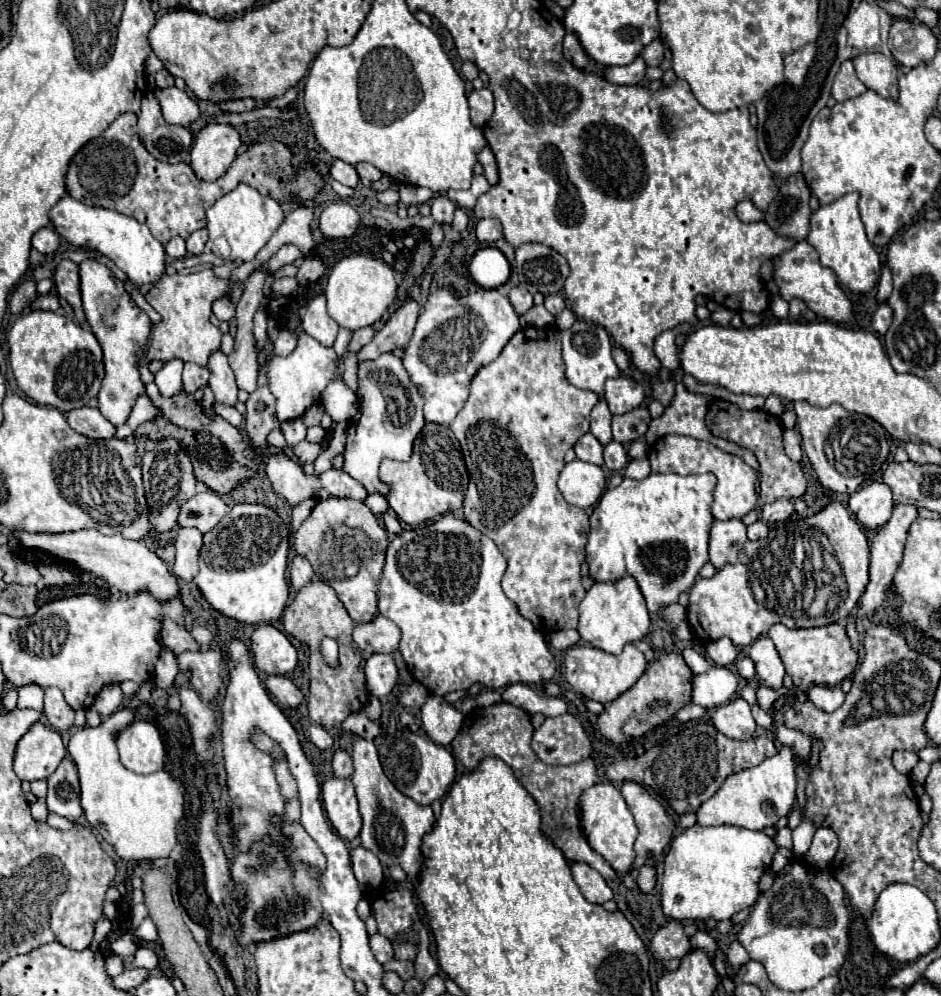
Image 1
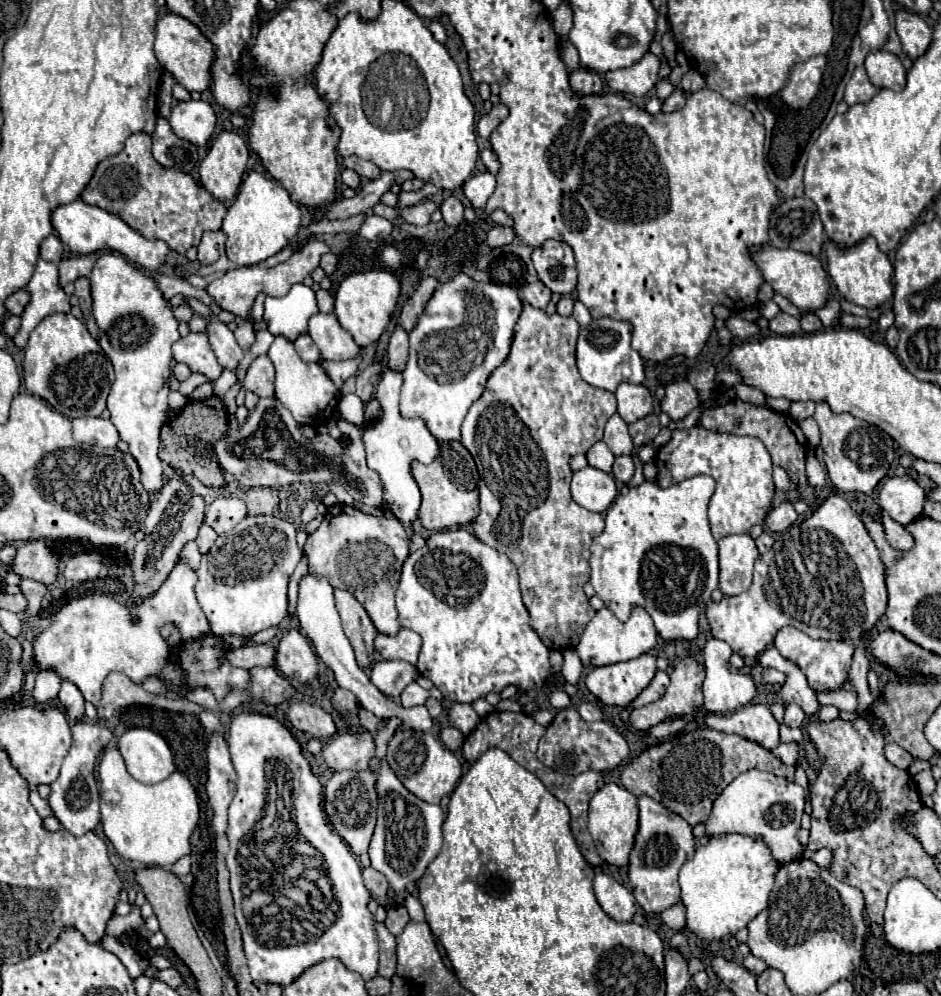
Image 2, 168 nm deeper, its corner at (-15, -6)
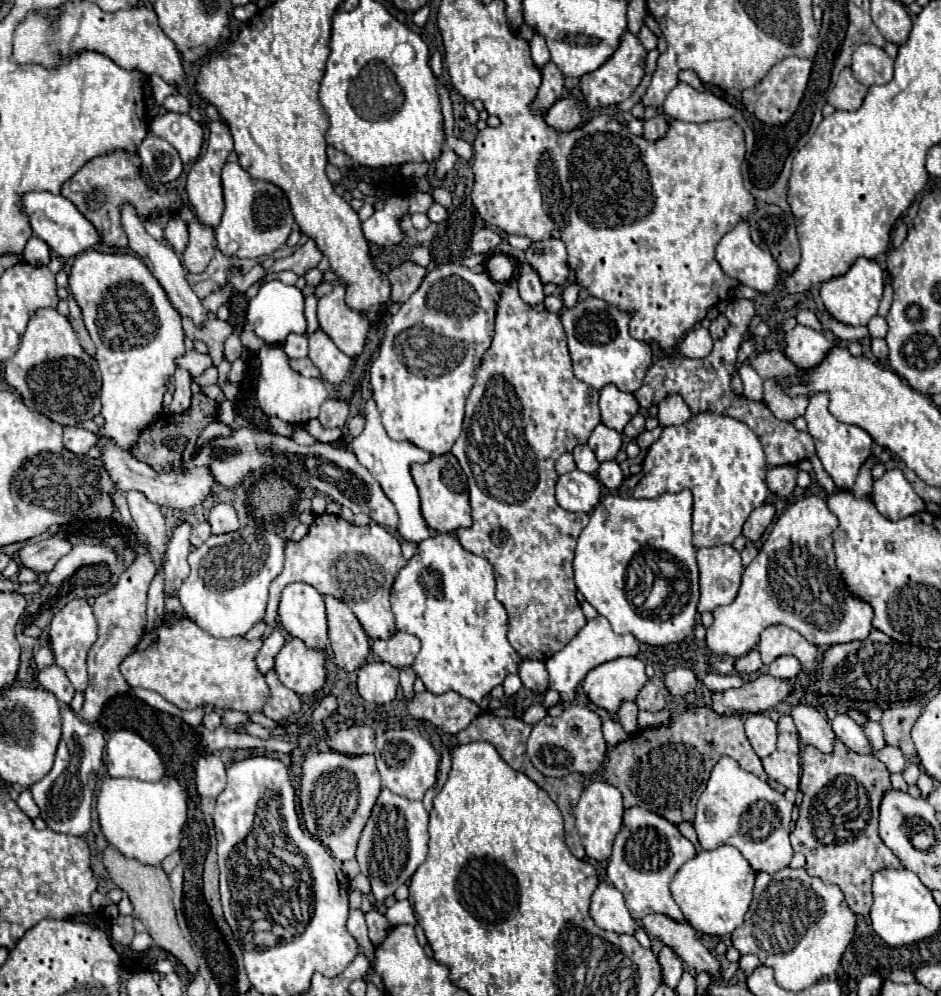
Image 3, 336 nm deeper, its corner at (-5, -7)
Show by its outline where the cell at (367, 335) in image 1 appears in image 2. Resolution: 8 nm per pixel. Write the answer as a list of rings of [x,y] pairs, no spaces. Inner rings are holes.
[[[356,355],[346,361],[320,361],[320,363],[328,371],[328,377],[334,381],[334,385],[342,389],[342,385],[344,385],[342,381],[346,381],[358,373],[358,367],[362,363],[362,355]]]

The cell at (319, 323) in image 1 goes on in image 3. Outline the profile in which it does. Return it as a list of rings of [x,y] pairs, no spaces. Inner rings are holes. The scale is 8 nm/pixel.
[[[316,330],[314,334],[310,334],[308,344],[310,344],[308,358],[320,370],[322,380],[326,380],[330,384],[340,384],[346,378],[346,374],[350,372],[352,358],[346,356],[344,352],[340,352],[336,348],[336,344],[322,330]]]

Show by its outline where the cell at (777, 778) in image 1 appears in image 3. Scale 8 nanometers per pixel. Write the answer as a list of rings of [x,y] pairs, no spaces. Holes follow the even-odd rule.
[[[722,756],[714,764],[708,784],[698,798],[694,828],[704,850],[730,844],[740,850],[754,872],[774,874],[786,868],[794,854],[788,840],[790,812],[792,804],[784,798],[784,794],[770,788],[768,782],[758,780],[758,776],[742,770],[734,758]]]

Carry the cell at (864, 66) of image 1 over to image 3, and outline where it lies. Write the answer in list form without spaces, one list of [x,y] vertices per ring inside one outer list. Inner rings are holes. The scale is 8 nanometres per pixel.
[[[860,44],[852,56],[852,74],[858,82],[872,84],[888,84],[892,80],[894,60],[874,44]]]

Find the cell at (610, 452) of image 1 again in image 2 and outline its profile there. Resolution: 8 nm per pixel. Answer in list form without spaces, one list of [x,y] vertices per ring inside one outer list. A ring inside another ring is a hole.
[[[620,455],[620,457],[616,457],[612,473],[614,473],[614,477],[616,477],[618,481],[628,483],[630,477],[634,475],[634,461],[632,461],[632,457],[630,457],[630,455]]]

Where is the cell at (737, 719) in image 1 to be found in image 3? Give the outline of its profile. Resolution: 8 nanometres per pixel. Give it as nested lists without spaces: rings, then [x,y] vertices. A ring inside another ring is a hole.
[[[768,714],[744,716],[744,728],[746,728],[746,736],[748,736],[754,752],[760,758],[766,758],[766,756],[770,756],[776,750],[778,728],[770,720]]]

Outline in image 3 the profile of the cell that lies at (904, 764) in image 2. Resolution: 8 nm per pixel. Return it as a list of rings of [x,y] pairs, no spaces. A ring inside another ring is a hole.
[[[868,722],[866,724],[866,728],[864,728],[864,732],[866,732],[866,736],[870,738],[870,744],[876,748],[876,750],[880,750],[884,744],[886,744],[886,740],[884,740],[884,736],[882,736],[882,726],[878,724],[878,722]]]

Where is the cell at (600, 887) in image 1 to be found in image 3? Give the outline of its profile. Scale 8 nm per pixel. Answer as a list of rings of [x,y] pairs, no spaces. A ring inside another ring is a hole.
[[[600,882],[592,896],[590,916],[594,918],[596,926],[616,934],[634,936],[638,928],[638,922],[630,916],[624,904],[624,896],[612,884],[606,884],[606,882]]]

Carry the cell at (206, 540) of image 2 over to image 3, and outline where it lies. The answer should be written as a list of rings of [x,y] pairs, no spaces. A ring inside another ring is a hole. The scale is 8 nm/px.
[[[200,522],[200,524],[196,524],[194,530],[192,530],[192,538],[190,538],[190,542],[192,542],[194,546],[202,546],[208,538],[210,538],[210,524],[208,524],[208,522]]]

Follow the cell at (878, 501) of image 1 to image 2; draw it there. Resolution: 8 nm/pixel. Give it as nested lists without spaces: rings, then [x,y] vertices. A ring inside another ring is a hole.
[[[890,477],[884,481],[878,505],[882,511],[886,511],[896,523],[908,525],[916,517],[922,515],[924,505],[924,489],[914,481],[906,477]]]

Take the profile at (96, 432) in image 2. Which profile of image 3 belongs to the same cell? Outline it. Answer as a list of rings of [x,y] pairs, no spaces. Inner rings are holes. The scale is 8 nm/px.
[[[68,426],[64,428],[64,448],[74,454],[86,454],[94,446],[94,432]]]

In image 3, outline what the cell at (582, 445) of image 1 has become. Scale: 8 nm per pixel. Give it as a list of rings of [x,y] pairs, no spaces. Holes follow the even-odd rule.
[[[586,444],[576,446],[576,448],[572,450],[572,454],[574,454],[574,462],[576,462],[576,468],[578,468],[578,470],[582,470],[582,472],[586,472],[586,474],[592,474],[592,476],[598,472],[600,462],[596,460],[594,452],[592,452]]]

